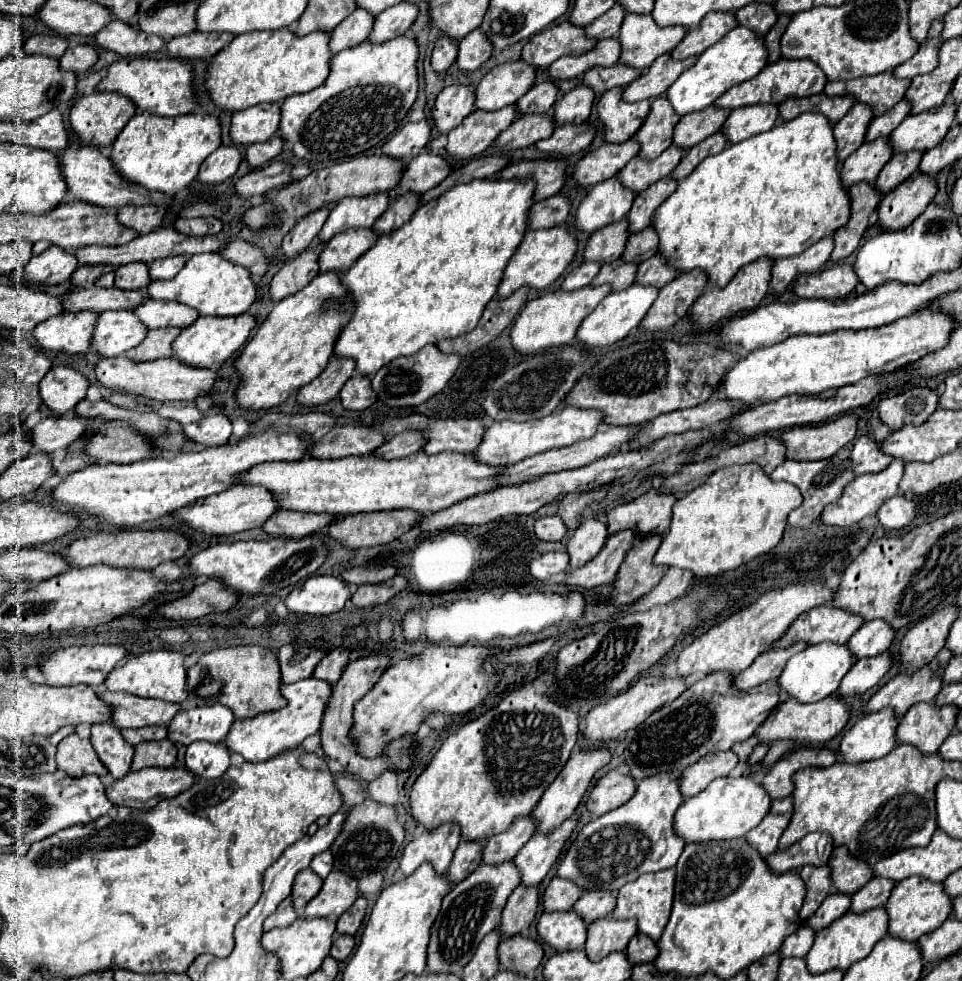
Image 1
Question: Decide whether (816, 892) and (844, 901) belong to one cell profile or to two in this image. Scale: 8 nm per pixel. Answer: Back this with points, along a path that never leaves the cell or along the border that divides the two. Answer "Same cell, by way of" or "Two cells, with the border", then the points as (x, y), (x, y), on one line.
Two cells, with the border (803, 921), (815, 914), (815, 911), (825, 900), (825, 897), (830, 895), (832, 891)

